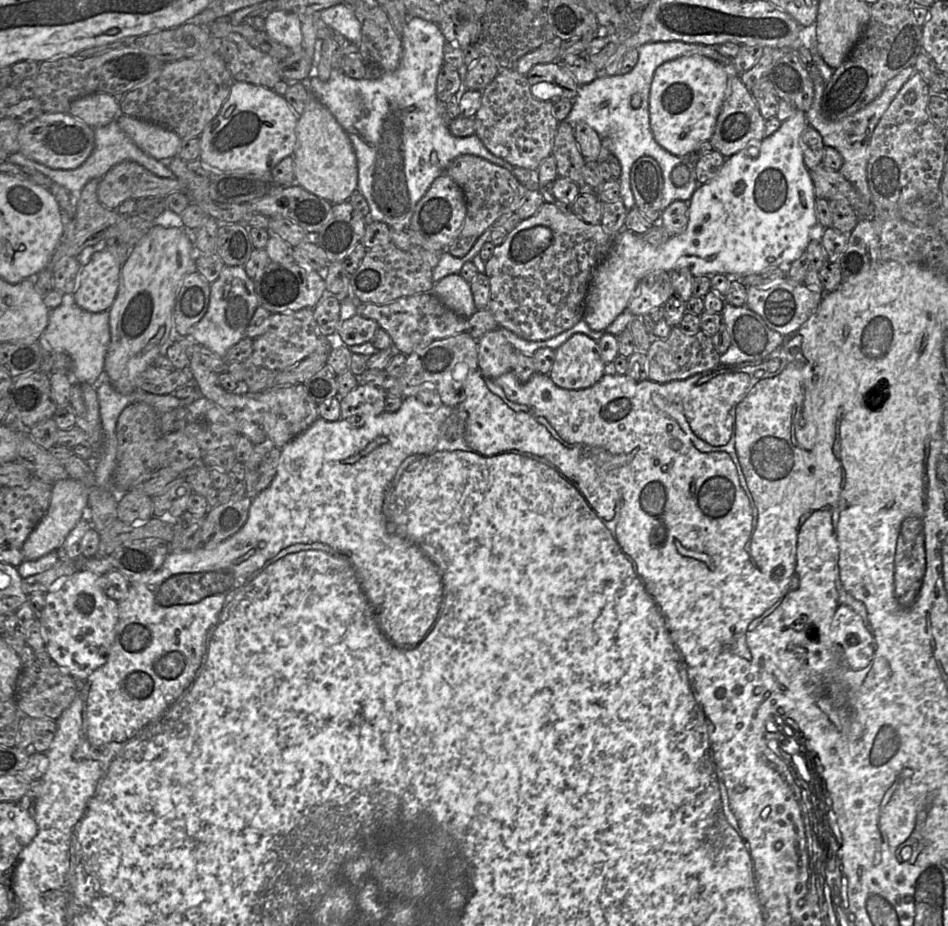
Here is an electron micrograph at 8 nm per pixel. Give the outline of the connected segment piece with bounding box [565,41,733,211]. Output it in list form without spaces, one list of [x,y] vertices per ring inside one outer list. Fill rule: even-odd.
[[[681,41],[648,42],[638,48],[638,54],[638,61],[630,72],[612,76],[600,73],[591,83],[579,86],[578,94],[573,100],[572,110],[565,121],[572,127],[578,122],[585,122],[606,141],[609,151],[617,157],[621,165],[620,199],[628,211],[636,206],[630,187],[631,167],[642,156],[654,158],[661,168],[664,179],[661,203],[661,211],[664,211],[674,201],[689,202],[699,184],[696,179],[695,162],[690,161],[688,157],[678,157],[669,153],[653,137],[649,118],[649,95],[655,70],[667,61],[690,55],[707,57],[730,70],[733,58],[722,56],[715,46]],[[635,93],[641,96],[641,104],[638,108],[631,105],[631,98]],[[677,165],[685,165],[690,171],[689,181],[682,187],[675,186],[671,178],[672,170]]]

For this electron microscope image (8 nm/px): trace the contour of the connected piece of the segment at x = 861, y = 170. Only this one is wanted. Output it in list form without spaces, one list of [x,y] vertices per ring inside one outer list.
[[[815,63],[808,70],[813,82],[814,98],[810,109],[806,112],[807,124],[820,133],[825,146],[835,148],[841,154],[843,165],[839,172],[852,184],[859,193],[861,201],[867,205],[871,202],[871,193],[867,182],[867,164],[870,158],[870,144],[873,131],[897,93],[916,71],[914,66],[902,70],[890,79],[879,96],[865,107],[838,121],[829,121],[821,114],[821,100],[825,89],[825,81]]]

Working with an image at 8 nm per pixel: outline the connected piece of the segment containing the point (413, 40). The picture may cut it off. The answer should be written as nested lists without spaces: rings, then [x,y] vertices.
[[[409,17],[401,38],[402,43],[402,56],[400,64],[395,71],[380,72],[378,77],[365,77],[363,79],[353,79],[348,77],[342,71],[331,71],[331,76],[328,81],[320,80],[316,75],[311,75],[308,79],[307,87],[309,91],[331,112],[337,122],[343,127],[348,134],[357,158],[358,167],[358,189],[369,205],[369,219],[387,224],[390,228],[396,230],[407,230],[413,216],[417,202],[425,195],[433,181],[444,174],[450,162],[456,157],[464,154],[471,154],[481,157],[493,164],[501,166],[507,170],[513,170],[514,166],[492,154],[478,138],[478,136],[470,135],[466,137],[456,137],[449,131],[448,125],[444,122],[438,111],[438,99],[436,95],[436,81],[439,71],[444,64],[444,46],[446,39],[442,34],[439,26],[433,22],[424,20],[419,17]]]

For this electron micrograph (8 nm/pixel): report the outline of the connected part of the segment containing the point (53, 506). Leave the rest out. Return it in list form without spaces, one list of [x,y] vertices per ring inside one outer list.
[[[67,478],[57,481],[52,488],[49,508],[22,546],[25,560],[37,560],[63,544],[76,524],[86,517],[89,489],[80,481]]]

